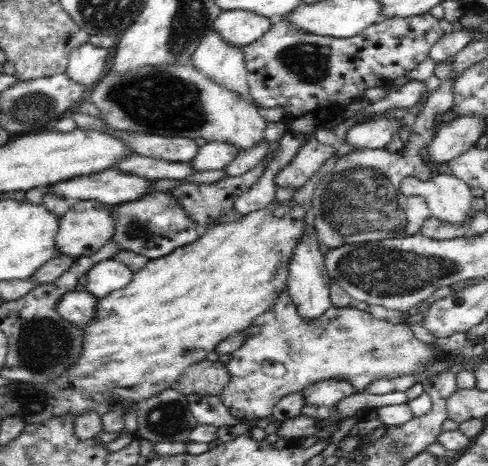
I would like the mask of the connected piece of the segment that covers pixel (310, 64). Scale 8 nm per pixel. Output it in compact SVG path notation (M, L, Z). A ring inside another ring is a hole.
M430 11L418 16L406 18L388 18L379 23L368 26L352 38L332 38L331 36L318 36L293 26L288 18L282 16L271 24L258 40L248 43L243 48L244 62L247 74L250 96L254 97L256 104L264 109L282 107L285 110L285 120L289 120L289 131L303 135L301 146L296 155L276 174L274 184L278 188L291 188L300 190L308 179L320 170L328 158L335 154L333 146L320 143L315 132L320 123L333 115L342 114L348 104L364 98L366 88L383 88L390 85L396 78L416 68L422 60L428 58L429 50L443 35L442 28Z

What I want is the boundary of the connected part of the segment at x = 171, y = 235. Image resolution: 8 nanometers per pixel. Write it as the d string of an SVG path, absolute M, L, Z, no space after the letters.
M153 190L142 200L114 205L114 219L118 224L114 226L112 243L118 249L145 256L150 261L166 257L179 247L194 243L199 238L196 224L190 220L189 215L182 209L177 198L166 191Z

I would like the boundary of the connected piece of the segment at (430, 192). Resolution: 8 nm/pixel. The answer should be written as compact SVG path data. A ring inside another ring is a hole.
M436 174L427 180L409 177L401 188L403 195L424 197L431 217L446 224L464 223L472 213L471 189L454 176Z

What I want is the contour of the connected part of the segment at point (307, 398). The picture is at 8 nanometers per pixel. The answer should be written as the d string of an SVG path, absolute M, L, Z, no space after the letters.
M328 378L316 381L301 390L303 401L306 406L330 406L336 405L342 398L356 392L350 382L340 378Z

